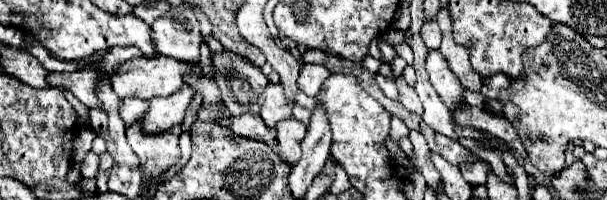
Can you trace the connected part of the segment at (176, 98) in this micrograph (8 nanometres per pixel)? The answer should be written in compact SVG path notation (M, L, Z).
M184 87L178 93L172 93L168 97L156 97L150 99L148 113L140 119L144 125L144 133L156 135L162 131L168 131L174 125L180 125L184 119L184 111L190 105L194 97L192 87Z

